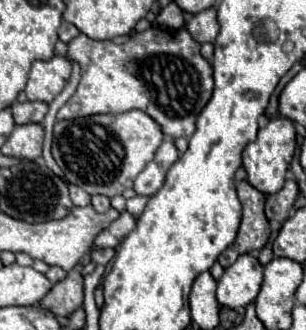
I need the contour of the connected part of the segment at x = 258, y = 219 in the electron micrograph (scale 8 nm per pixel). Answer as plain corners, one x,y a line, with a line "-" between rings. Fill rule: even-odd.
247,180
237,184
237,196
243,204
243,220
235,242
219,256
219,264
223,268
231,266
241,254
261,250
271,234
269,222
263,212
265,196
259,190
255,190

